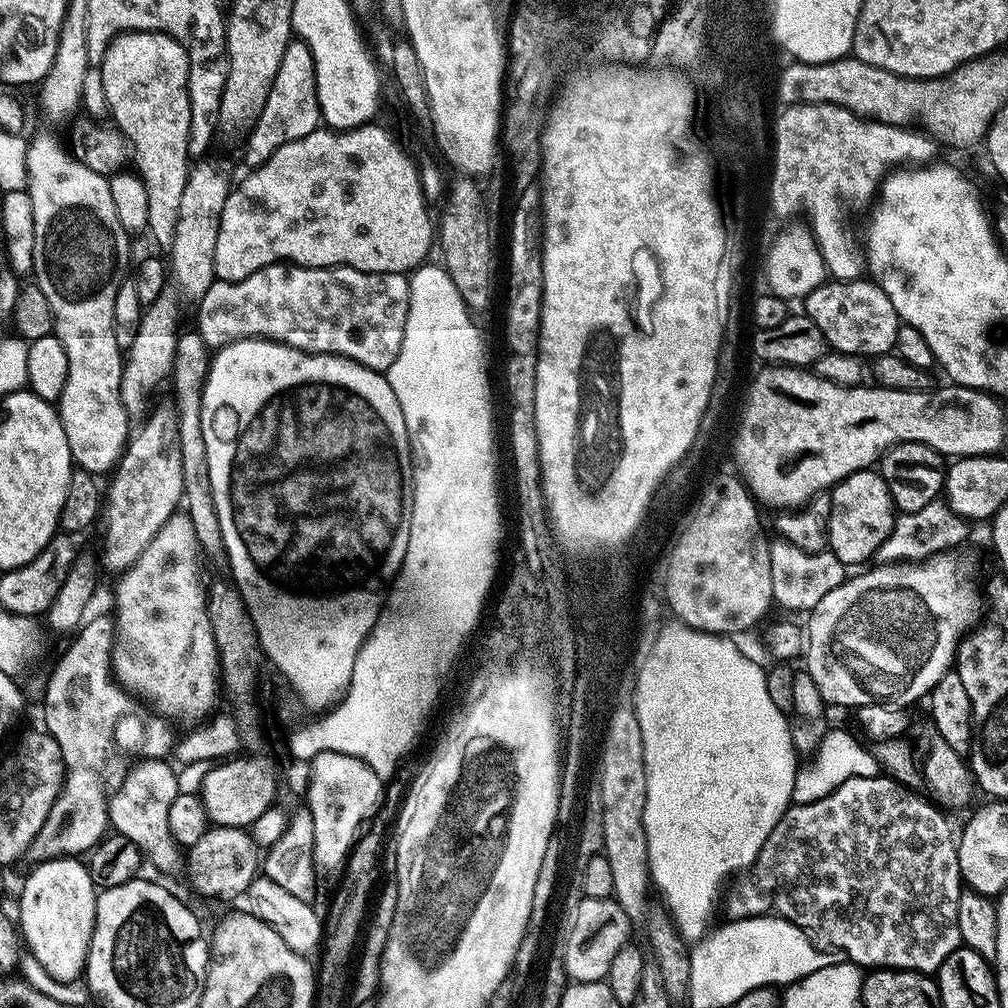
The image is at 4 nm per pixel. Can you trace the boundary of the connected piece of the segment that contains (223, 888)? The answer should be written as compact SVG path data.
M212 826L205 831L198 842L194 842L193 845L190 845L186 848L186 864L188 860L188 884L197 892L200 896L209 896L212 900L236 900L238 901L245 895L245 892L251 885L252 880L258 876L258 856L256 860L256 855L258 855L258 849L255 843L252 841L251 835L245 829L242 828L221 828L219 826Z

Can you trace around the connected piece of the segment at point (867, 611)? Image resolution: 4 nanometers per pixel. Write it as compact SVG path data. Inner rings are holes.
M949 550L939 552L933 556L919 562L880 562L869 572L860 572L857 576L849 575L841 582L840 586L835 586L826 598L822 598L811 611L807 613L808 624L806 623L806 647L802 655L806 670L810 678L814 678L814 686L818 686L818 694L822 694L825 705L841 704L844 708L857 710L866 707L867 704L882 704L889 706L909 706L915 700L920 700L929 695L932 687L947 674L953 667L956 650L960 647L961 641L973 628L981 621L980 611L985 611L986 600L982 595L982 588L976 585L976 572L972 569L972 560L964 550Z

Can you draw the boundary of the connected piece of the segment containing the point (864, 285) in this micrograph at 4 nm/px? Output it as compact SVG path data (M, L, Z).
M868 278L832 280L819 284L809 296L803 297L803 315L809 316L822 330L829 349L861 358L887 356L896 347L901 319L894 310L894 302Z

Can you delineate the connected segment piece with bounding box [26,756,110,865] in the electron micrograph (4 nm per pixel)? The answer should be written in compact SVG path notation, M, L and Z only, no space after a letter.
M92 756L92 762L86 766L66 768L66 783L60 797L50 806L50 814L46 822L42 822L42 830L34 834L34 842L30 842L26 853L27 859L33 865L47 860L63 860L65 858L80 858L91 853L92 849L104 839L109 831L108 796L100 785L100 771L106 767L106 761L98 756Z

